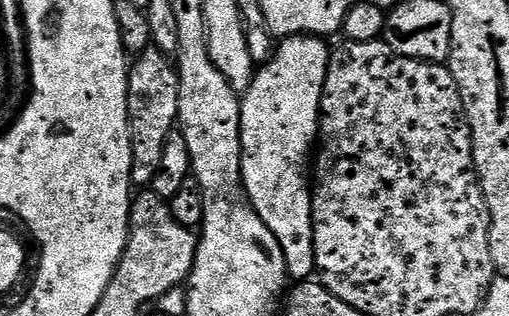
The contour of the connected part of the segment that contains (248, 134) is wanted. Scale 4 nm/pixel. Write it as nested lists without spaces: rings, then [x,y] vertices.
[[[316,35],[283,38],[275,46],[271,61],[253,72],[250,87],[242,95],[240,103],[240,166],[244,186],[262,223],[266,223],[274,239],[278,239],[286,259],[288,276],[296,283],[309,280],[316,273],[312,230],[314,189],[310,184],[310,162],[320,135],[320,104],[330,56],[330,45],[324,41],[327,40]]]

